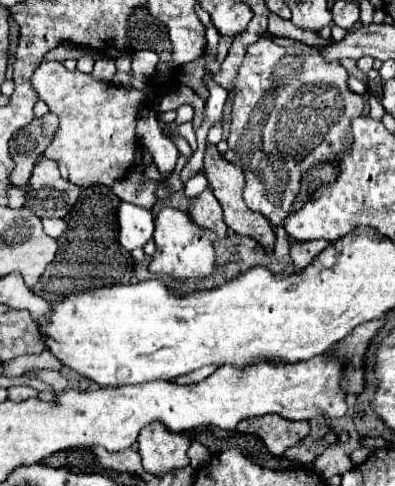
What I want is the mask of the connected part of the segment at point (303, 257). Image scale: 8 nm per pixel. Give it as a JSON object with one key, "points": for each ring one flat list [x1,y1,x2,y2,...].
{"points":[[308,240,308,242,290,242,290,256,294,260,294,268,302,270,312,262,312,258,328,246,326,240]]}

